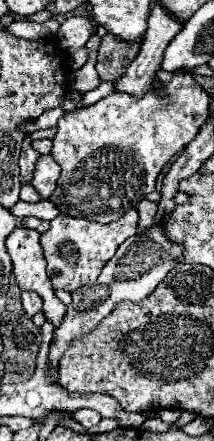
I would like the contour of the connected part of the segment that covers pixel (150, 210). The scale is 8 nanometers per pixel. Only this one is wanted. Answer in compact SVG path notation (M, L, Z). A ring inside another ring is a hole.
M144 199L144 201L140 201L140 203L138 203L136 211L140 213L138 231L140 231L140 229L146 229L146 227L150 227L150 225L152 225L152 219L154 219L154 215L156 215L156 203L154 203L154 201Z

